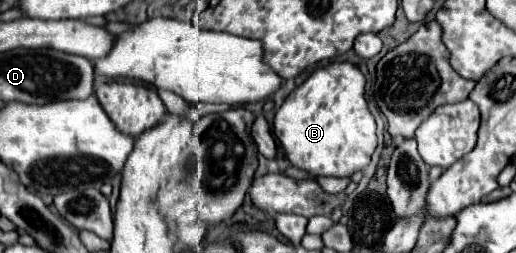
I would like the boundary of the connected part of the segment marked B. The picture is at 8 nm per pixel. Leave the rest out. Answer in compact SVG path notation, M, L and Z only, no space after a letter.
M332 62L324 68L314 70L304 84L288 94L284 104L274 116L274 136L278 136L280 146L286 152L286 158L292 166L308 170L314 176L338 176L346 178L352 172L364 170L370 162L370 156L376 148L376 122L368 110L364 98L366 78L358 66L352 62Z

